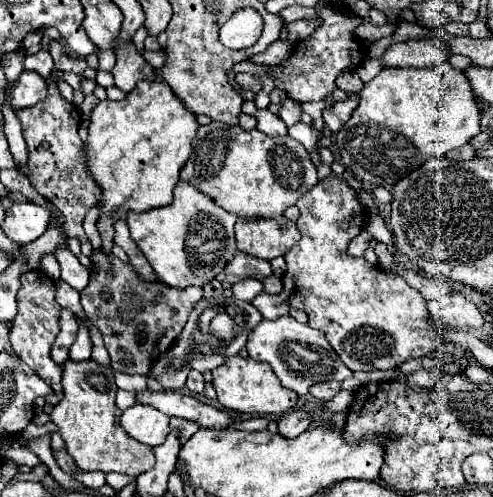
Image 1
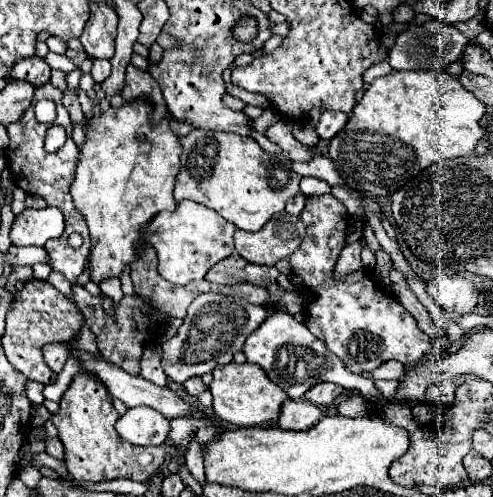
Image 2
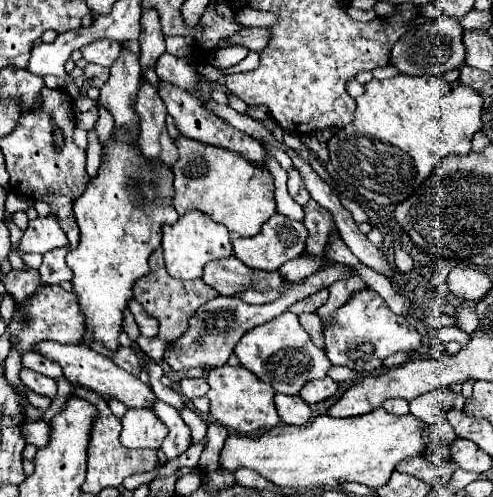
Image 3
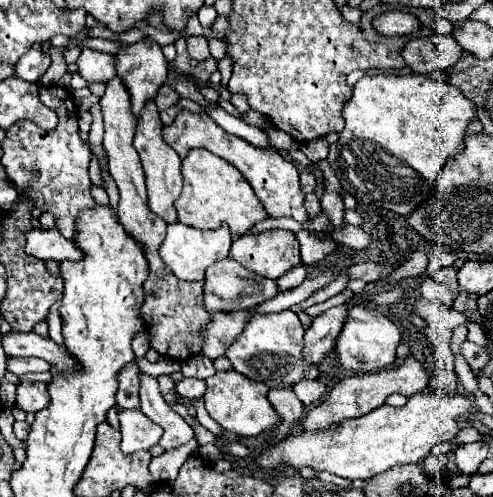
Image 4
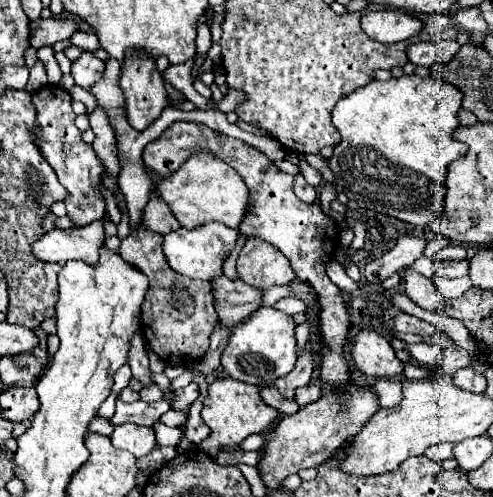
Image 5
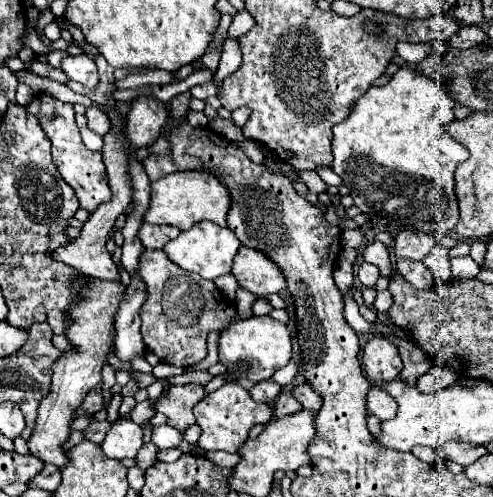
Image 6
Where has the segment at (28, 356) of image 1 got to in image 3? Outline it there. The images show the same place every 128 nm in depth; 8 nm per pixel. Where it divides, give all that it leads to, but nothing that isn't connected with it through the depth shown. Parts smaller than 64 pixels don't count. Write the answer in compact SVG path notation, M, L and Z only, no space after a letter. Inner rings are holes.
M42 286L32 300L26 304L24 308L28 320L22 328L22 322L18 320L18 316L14 314L12 322L10 322L10 330L12 330L12 342L16 344L16 348L20 352L28 352L28 348L36 342L42 340L54 340L54 342L62 342L62 344L78 344L84 336L84 314L78 308L76 296L72 292L62 290L60 286ZM22 370L22 372L20 372L20 380L22 380L32 392L42 394L42 396L46 396L46 398L50 398L50 400L56 398L56 382L54 382L52 378L42 376L42 374L36 374L36 372L32 372L32 370Z

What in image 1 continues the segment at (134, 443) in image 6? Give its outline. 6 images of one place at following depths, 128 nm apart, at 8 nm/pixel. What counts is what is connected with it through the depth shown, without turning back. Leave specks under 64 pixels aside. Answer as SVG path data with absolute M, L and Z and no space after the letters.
M134 404L132 408L124 410L124 414L120 418L120 426L134 440L144 442L148 446L158 446L166 440L166 436L170 432L168 420L170 418L166 414L158 412L152 406Z

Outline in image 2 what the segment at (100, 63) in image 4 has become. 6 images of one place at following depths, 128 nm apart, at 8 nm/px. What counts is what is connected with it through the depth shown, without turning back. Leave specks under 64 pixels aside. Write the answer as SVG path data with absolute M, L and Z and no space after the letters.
M90 4L90 18L84 26L80 42L90 58L106 58L112 54L112 40L116 38L118 14L108 4Z

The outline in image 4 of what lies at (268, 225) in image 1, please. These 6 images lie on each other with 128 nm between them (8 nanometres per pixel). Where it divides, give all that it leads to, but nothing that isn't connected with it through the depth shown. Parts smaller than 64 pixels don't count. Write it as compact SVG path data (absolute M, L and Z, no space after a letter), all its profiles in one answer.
M268 230L260 234L238 236L230 256L258 276L278 280L284 272L300 264L300 244L294 232Z

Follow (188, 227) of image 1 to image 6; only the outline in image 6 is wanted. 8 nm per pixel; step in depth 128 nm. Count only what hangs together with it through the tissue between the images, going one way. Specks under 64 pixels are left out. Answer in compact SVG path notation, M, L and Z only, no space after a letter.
M208 220L208 222L194 224L186 232L180 232L180 236L176 240L172 240L172 242L168 242L168 246L164 246L164 252L180 268L184 268L188 272L196 272L206 280L214 280L214 278L230 272L232 258L236 256L238 248L240 248L240 240L230 232L230 228L222 228Z

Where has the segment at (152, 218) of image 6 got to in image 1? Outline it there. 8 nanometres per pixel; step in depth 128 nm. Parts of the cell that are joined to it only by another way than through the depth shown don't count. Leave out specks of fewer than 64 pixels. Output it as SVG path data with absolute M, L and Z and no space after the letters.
M210 122L198 128L196 138L192 142L192 156L182 168L180 180L190 182L194 188L200 188L200 192L204 192L216 204L220 204L220 208L224 208L226 212L252 220L252 218L280 216L288 206L296 204L296 200L318 182L318 174L306 148L290 136L268 138L258 130L248 132L248 130L242 130L240 126L226 126L220 122Z

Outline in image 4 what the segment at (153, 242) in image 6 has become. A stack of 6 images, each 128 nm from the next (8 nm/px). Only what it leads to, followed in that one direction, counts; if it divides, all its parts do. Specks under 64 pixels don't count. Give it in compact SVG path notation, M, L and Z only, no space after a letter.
M148 102L144 112L140 114L136 134L134 134L134 148L140 156L144 174L146 174L146 188L148 188L148 208L160 216L166 224L174 224L178 220L174 200L182 192L182 174L180 174L180 158L162 138L162 120L154 102Z

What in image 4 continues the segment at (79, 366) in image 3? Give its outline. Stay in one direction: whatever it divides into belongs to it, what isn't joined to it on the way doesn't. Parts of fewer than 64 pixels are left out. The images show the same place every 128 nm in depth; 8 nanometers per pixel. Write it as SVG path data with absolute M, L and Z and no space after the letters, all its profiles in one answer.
M8 332L2 336L2 348L6 356L38 356L54 364L60 372L72 372L76 360L50 338L36 336L36 332Z

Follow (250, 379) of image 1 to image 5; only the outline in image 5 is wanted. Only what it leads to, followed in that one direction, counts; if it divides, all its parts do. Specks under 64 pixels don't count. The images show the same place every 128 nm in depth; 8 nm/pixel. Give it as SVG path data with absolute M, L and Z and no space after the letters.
M232 378L214 380L208 388L208 396L202 406L202 420L210 428L210 436L198 444L198 448L210 456L216 456L220 448L236 448L246 436L264 432L274 424L278 412L260 400L260 390L252 384L236 382Z

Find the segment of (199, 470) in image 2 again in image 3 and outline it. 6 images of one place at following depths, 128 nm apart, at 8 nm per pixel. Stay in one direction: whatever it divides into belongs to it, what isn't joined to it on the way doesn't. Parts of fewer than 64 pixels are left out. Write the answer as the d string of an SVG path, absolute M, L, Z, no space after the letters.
M186 402L186 404L182 406L180 416L182 416L182 420L190 426L190 430L192 430L192 440L194 440L194 442L198 442L198 440L202 440L202 438L206 436L206 424L204 424L204 420L194 412L194 408L190 406L190 402Z

